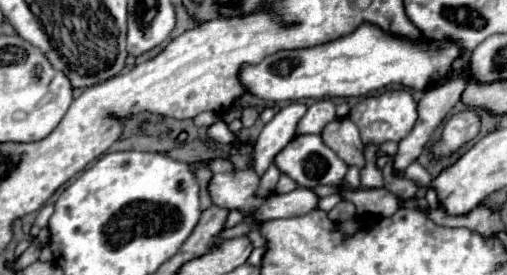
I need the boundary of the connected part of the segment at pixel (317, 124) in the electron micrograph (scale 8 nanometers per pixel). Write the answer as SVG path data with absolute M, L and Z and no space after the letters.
M318 100L302 116L302 120L298 122L298 130L302 134L318 134L332 120L336 120L336 106L334 106L334 102L332 100Z

